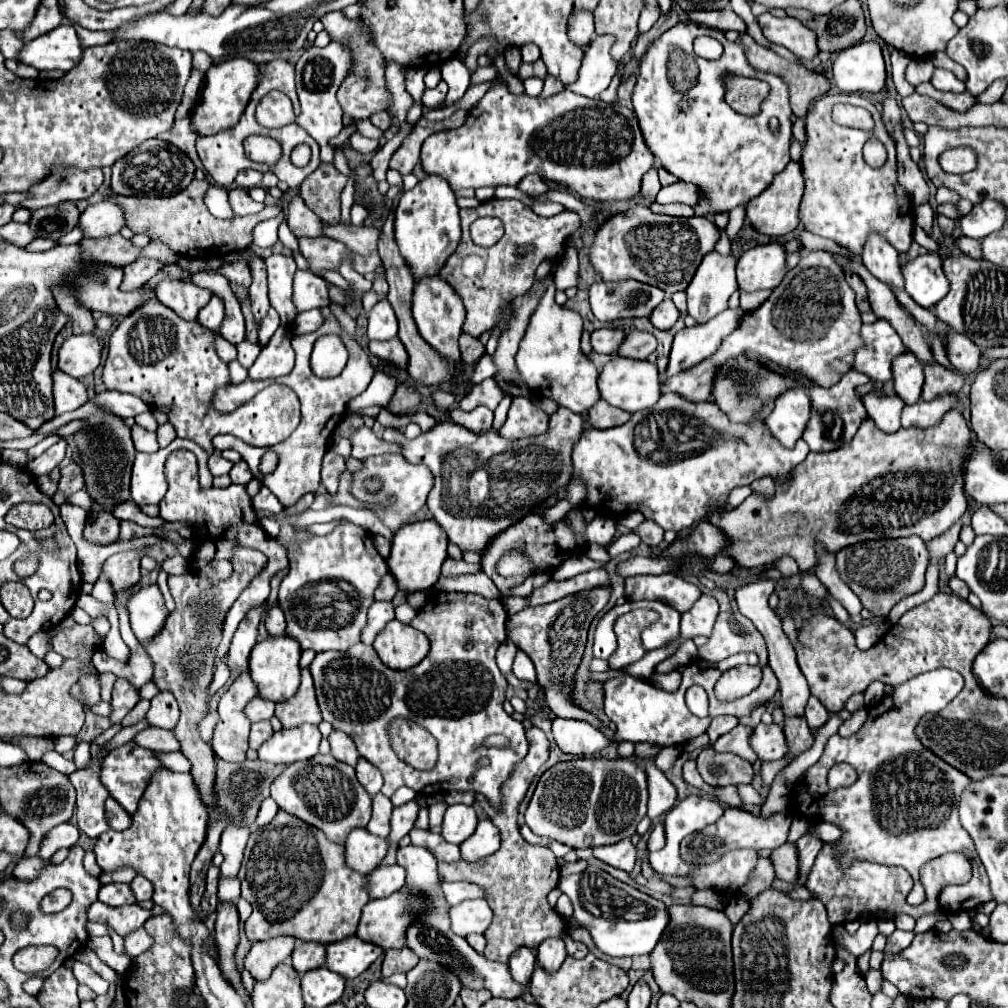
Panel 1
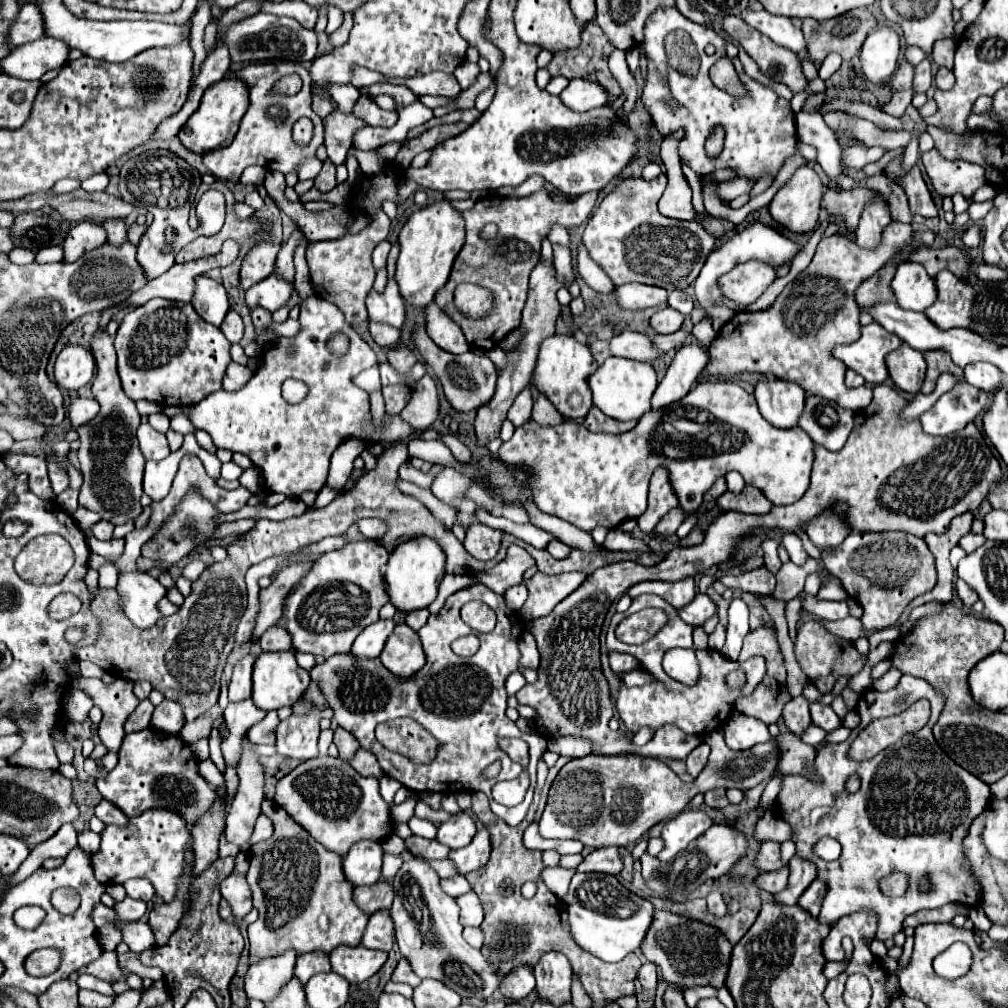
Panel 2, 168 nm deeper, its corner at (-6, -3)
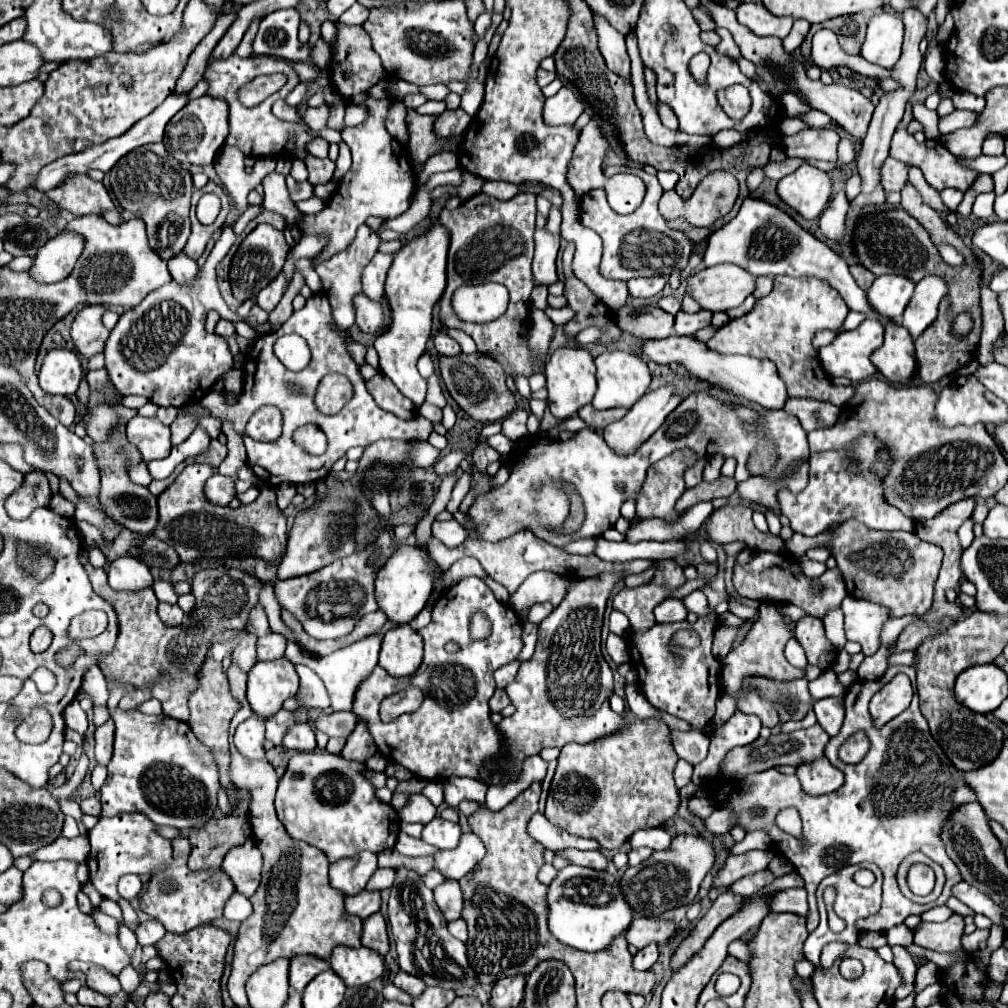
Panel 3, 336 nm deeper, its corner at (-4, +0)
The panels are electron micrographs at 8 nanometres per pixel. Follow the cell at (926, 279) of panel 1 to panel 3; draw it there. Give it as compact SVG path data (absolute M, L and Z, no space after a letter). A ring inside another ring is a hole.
M882 275L876 277L874 285L868 289L870 305L882 313L882 317L890 317L894 321L902 319L906 305L914 295L916 283L902 275Z

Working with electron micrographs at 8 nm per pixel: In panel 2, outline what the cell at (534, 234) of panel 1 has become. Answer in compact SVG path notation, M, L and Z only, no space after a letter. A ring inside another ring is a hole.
M540 190L524 198L484 196L476 200L474 208L462 212L462 218L466 222L466 242L454 260L446 286L436 294L434 302L462 328L470 346L480 348L480 350L492 350L512 332L512 328L520 326L520 314L522 314L526 292L528 292L528 276L532 268L536 266L536 260L540 260L540 240L548 234L554 222L562 224L564 228L574 228L586 222L590 212L596 206L596 198L598 198L598 192L588 192L570 202L558 204L546 194L546 190ZM486 224L498 226L498 234L492 240L482 240L480 236ZM462 282L480 284L492 290L496 306L490 316L486 316L484 320L468 320L456 310L452 302L454 300L452 292Z

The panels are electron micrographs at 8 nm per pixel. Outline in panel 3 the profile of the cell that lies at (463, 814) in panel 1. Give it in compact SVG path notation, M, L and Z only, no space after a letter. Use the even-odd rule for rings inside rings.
M436 815L430 823L426 823L422 831L422 839L438 849L454 849L460 837L462 837L460 825L444 821L440 815Z

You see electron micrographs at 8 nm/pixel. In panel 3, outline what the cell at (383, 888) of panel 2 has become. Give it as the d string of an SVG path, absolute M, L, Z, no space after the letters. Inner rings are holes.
M364 889L358 895L348 895L344 905L346 905L346 911L348 913L358 915L360 919L366 919L372 913L380 911L380 905L382 905L380 891L368 891L368 889Z

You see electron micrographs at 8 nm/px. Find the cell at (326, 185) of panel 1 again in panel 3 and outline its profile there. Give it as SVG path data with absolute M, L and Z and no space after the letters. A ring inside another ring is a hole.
M310 157L310 161L306 161L306 167L308 167L308 181L312 185L320 185L320 183L328 183L332 179L332 173L334 173L334 163L330 159L318 159L318 157Z

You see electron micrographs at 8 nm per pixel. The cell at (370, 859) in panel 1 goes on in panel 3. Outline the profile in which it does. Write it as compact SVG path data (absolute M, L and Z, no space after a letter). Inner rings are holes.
M360 851L358 857L346 857L330 865L330 885L344 895L360 893L376 871L376 853Z

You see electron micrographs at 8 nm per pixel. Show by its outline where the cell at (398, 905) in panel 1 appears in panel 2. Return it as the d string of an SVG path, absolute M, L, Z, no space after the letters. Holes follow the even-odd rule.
M378 910L368 920L368 926L366 926L366 932L364 932L364 938L362 938L362 946L372 948L372 950L390 952L392 942L394 942L394 926L392 926L390 912Z

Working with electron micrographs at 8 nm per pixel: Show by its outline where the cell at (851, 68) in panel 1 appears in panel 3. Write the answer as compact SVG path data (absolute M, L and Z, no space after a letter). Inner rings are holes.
M880 13L870 19L860 53L866 61L886 69L894 67L894 21L902 21L902 17L896 13Z

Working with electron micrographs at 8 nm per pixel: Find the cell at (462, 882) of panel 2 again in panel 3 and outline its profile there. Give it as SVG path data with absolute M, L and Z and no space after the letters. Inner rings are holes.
M432 869L430 873L426 873L426 875L422 877L422 881L424 881L424 883L430 887L430 889L436 889L438 885L442 885L442 883L446 881L446 877L444 877L444 875L442 875L438 869Z

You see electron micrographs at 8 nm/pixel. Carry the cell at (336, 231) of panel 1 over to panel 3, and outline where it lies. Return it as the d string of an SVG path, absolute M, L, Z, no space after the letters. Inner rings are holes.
M276 171L268 173L262 181L262 187L264 187L264 209L280 213L288 225L304 223L304 213L298 211L298 207L290 199L284 175L280 175Z

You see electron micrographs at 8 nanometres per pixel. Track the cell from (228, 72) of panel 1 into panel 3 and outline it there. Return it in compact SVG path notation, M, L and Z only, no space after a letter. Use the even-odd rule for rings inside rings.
M198 97L192 99L182 111L178 111L170 123L166 125L164 145L170 155L180 163L194 163L194 165L210 165L216 161L218 151L222 149L228 137L228 103L218 97Z

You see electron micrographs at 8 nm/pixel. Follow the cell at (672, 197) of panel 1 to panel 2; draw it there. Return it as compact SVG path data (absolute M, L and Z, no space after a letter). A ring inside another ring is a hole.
M734 178L730 182L722 182L718 186L718 198L730 202L730 200L738 198L740 194L750 194L752 186L754 186L752 180L740 180L740 178Z

